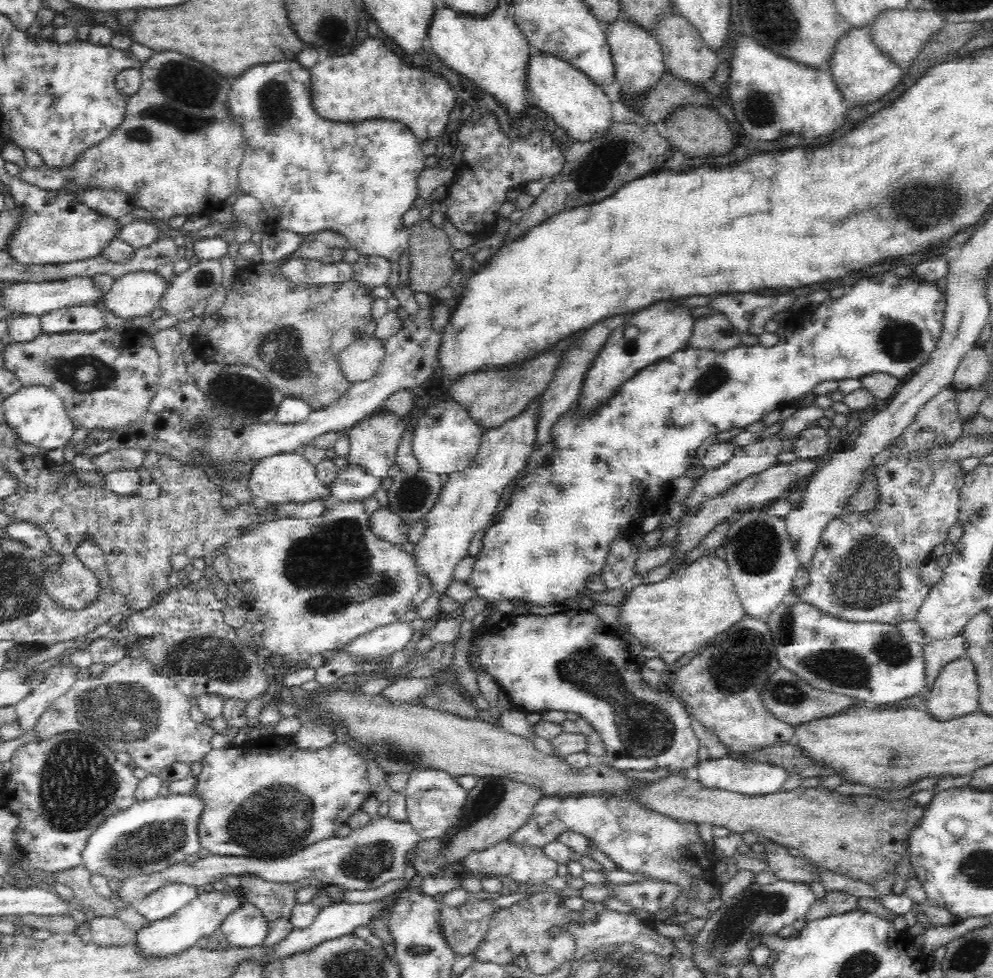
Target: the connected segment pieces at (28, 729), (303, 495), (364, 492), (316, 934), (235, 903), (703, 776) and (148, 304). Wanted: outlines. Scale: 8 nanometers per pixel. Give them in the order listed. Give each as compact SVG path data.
M73 663L65 666L53 664L46 672L46 680L32 690L16 707L16 724L20 734L34 733L38 718L48 710L49 704L64 694L75 681L78 667Z
M301 451L274 454L274 456L258 459L251 464L248 486L256 502L272 506L289 503L304 504L319 500L326 494L325 488L317 477L315 466L312 466Z
M350 465L339 471L330 484L331 500L343 502L363 502L374 497L374 492L382 486L382 479L368 474L358 465Z
M391 895L386 898L372 900L372 902L362 902L362 904L360 902L352 904L337 903L332 906L326 906L323 910L319 910L316 919L310 926L308 926L308 928L292 930L284 940L275 944L275 947L272 947L272 960L280 960L280 958L290 956L296 952L310 950L310 948L322 942L353 934L356 928L360 928L360 926L368 926L368 924L370 924L372 920L376 920L376 918L384 918L385 915L388 914L388 910L390 910L394 904L395 898Z
M226 888L226 890L213 889L210 892L198 894L189 904L186 904L179 912L172 914L169 918L154 921L148 928L140 930L135 935L134 942L140 947L140 951L146 955L156 955L165 957L166 955L176 954L186 950L200 937L208 936L219 930L229 915L241 910L247 903L247 898L239 888Z
M725 756L699 762L695 776L706 787L726 790L746 796L768 796L782 791L784 782L788 780L788 771L764 762L734 760Z
M150 272L124 274L103 296L104 308L120 320L150 316L166 292L167 281Z

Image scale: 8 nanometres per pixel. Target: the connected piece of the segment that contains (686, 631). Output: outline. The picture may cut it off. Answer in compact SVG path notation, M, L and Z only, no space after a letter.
M708 553L691 564L674 569L665 580L631 586L631 592L624 606L620 606L618 620L624 624L629 634L640 640L644 648L660 653L682 652L684 655L690 652L700 652L713 643L715 636L732 628L746 616L748 614L735 591L727 562L715 554Z

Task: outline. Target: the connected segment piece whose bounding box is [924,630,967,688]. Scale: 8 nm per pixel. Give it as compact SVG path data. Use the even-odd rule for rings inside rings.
M964 630L960 631L956 636L925 645L924 660L926 670L924 670L924 673L926 673L930 688L940 667L952 659L966 655L966 652L967 639L964 637Z

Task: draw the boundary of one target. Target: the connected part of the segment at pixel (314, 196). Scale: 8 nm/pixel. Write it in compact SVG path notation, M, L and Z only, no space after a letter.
M272 62L272 64L262 64L262 66L252 66L244 74L240 74L228 92L228 110L233 120L240 122L241 131L245 138L245 149L243 162L238 171L238 193L242 195L252 195L257 198L266 212L266 216L283 231L292 231L296 234L310 235L331 230L346 237L350 247L356 249L360 256L381 256L390 262L398 261L399 257L409 248L409 235L407 227L404 225L402 216L406 210L414 207L414 200L418 198L417 180L424 170L426 155L422 152L421 141L412 134L412 131L404 126L400 121L392 119L371 118L363 121L336 122L332 119L322 117L316 113L312 106L310 69L298 62Z

